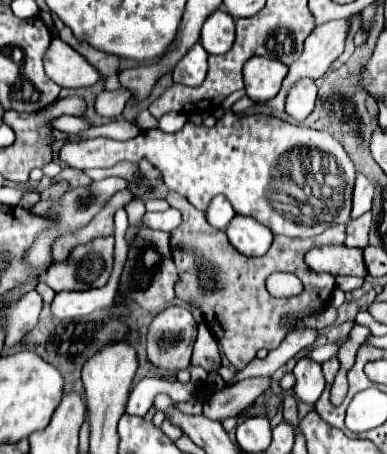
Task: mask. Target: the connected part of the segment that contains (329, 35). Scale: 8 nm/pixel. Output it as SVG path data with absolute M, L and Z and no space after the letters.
M337 19L315 27L313 33L305 39L301 57L289 67L289 73L283 81L281 91L277 93L275 99L267 101L267 107L275 111L283 111L287 93L297 81L301 79L317 81L319 77L323 77L329 65L343 53L349 25L351 25L349 19Z

